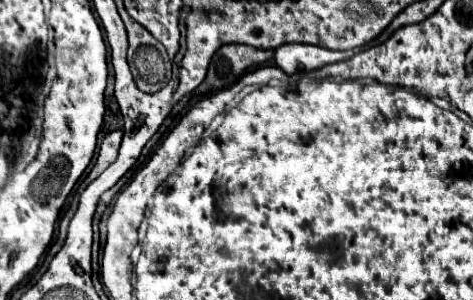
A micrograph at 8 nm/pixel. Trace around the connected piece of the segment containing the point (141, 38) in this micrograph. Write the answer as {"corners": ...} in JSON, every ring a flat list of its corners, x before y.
{"corners":[[125,25,125,29,127,29,127,35,129,35,129,65,133,65,133,53,135,53,135,49,139,47,139,45,149,45,149,41,153,41,151,39,151,35,143,29,143,25]]}

